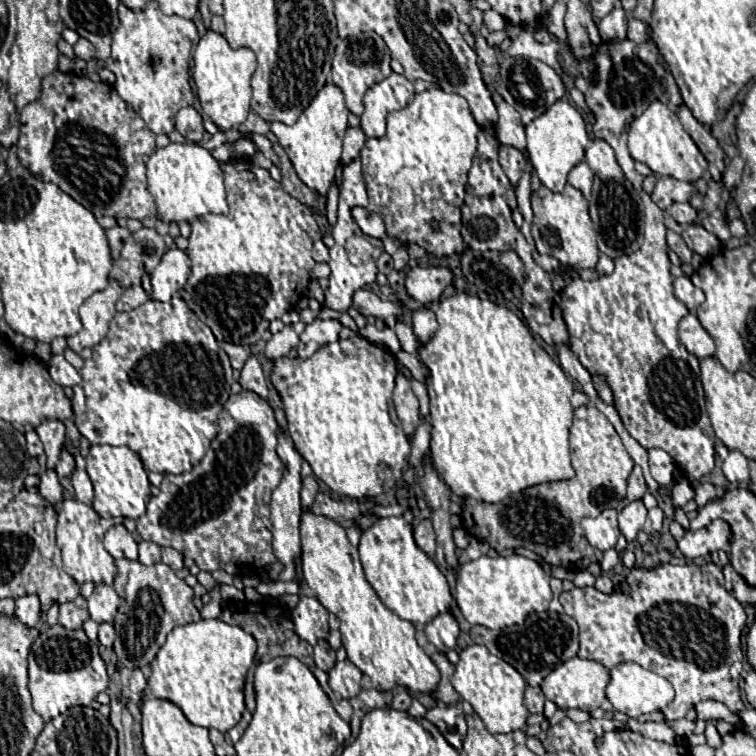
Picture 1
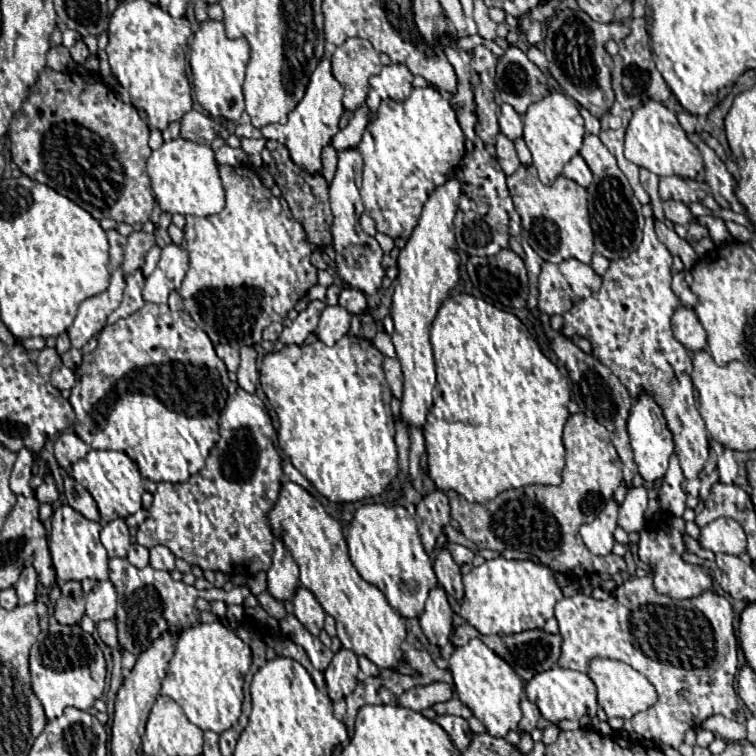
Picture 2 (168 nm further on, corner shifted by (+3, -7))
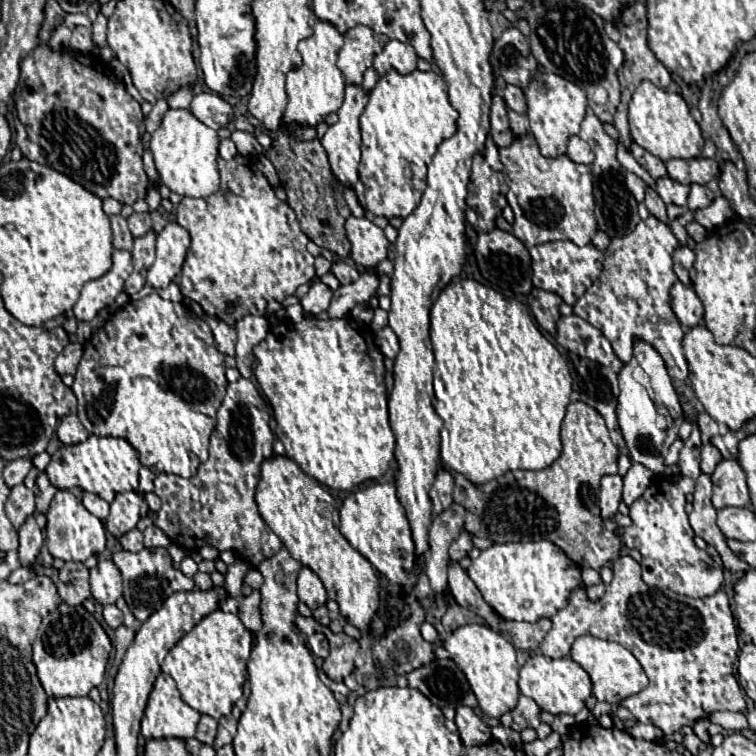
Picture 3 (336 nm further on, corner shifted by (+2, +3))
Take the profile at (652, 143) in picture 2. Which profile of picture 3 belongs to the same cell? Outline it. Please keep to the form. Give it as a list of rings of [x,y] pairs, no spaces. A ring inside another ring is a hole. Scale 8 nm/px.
[[[643,81],[629,101],[629,129],[633,141],[661,161],[701,157],[705,143],[701,137],[701,129],[691,117],[683,97],[679,93],[667,93],[655,87],[651,81]]]

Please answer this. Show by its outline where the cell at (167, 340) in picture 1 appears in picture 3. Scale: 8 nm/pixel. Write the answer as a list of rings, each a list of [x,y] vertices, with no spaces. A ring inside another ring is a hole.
[[[151,293],[143,299],[137,299],[137,301],[127,301],[101,329],[97,329],[91,337],[91,341],[85,345],[83,349],[83,357],[81,357],[81,363],[77,367],[77,373],[75,373],[75,383],[71,385],[77,401],[79,401],[79,411],[77,411],[77,417],[81,421],[81,425],[97,435],[97,437],[121,437],[121,439],[127,439],[135,451],[139,453],[139,461],[149,467],[153,473],[173,473],[173,475],[181,475],[181,477],[191,477],[195,475],[197,467],[207,461],[207,449],[209,449],[209,437],[217,425],[217,409],[223,401],[223,395],[225,395],[225,387],[227,387],[227,379],[225,379],[225,355],[217,351],[215,347],[215,341],[213,341],[213,333],[209,329],[209,325],[197,317],[195,313],[191,313],[187,307],[181,305],[181,317],[177,315],[175,311],[175,305],[167,299],[161,299],[157,293]]]

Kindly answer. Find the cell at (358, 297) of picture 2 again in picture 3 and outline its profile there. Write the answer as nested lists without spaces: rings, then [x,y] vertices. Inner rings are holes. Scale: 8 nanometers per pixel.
[[[335,263],[333,267],[331,267],[331,273],[339,279],[339,283],[341,285],[349,285],[349,283],[355,283],[357,279],[359,279],[359,271],[357,271],[357,267],[351,267],[351,265],[347,265],[347,263]]]

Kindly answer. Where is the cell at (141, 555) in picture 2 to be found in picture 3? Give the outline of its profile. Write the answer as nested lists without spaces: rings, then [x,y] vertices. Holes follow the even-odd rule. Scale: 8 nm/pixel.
[[[133,529],[133,531],[125,533],[125,537],[121,537],[119,543],[123,545],[123,549],[137,553],[143,549],[143,533],[139,529]]]

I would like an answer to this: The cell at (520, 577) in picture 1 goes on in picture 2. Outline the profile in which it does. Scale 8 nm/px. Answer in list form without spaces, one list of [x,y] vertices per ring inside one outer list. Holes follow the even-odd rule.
[[[490,559],[464,575],[464,589],[466,597],[460,607],[460,617],[474,625],[482,635],[542,629],[544,623],[554,617],[556,601],[564,597],[554,571],[532,559]]]

